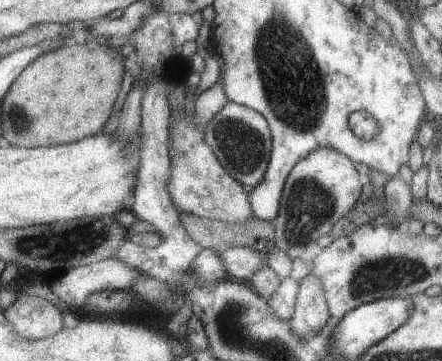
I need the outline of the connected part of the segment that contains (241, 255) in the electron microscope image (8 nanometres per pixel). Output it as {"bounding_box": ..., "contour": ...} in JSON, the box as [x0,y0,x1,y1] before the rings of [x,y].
{"bounding_box":[222,246,269,282],"contour":[[[245,246],[223,249],[222,254],[229,275],[233,278],[243,278],[247,282],[263,266],[268,265],[269,256],[265,252]]]}

